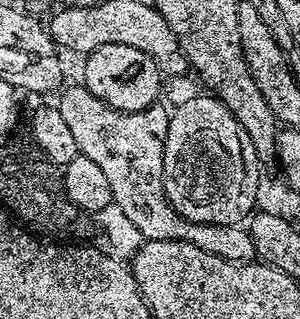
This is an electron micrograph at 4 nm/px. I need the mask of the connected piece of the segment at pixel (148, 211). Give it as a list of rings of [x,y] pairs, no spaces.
[[[76,83],[73,89],[67,89],[59,94],[58,107],[62,111],[62,120],[74,135],[74,143],[78,143],[80,156],[91,159],[104,172],[110,183],[112,204],[122,207],[122,212],[134,222],[134,227],[138,227],[145,241],[194,243],[194,247],[202,247],[202,251],[210,251],[227,261],[250,261],[256,257],[254,240],[243,224],[194,223],[180,217],[166,199],[162,170],[164,136],[168,133],[170,113],[167,108],[163,109],[163,104],[123,113],[102,103],[102,99],[83,84]]]

